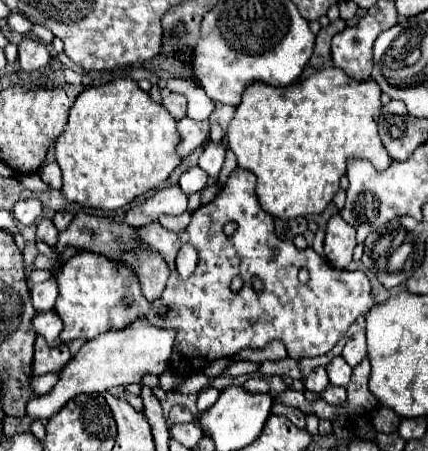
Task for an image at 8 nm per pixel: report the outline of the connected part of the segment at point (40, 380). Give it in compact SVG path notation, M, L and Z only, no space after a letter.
M48 373L35 376L31 381L31 389L38 395L48 393L53 389L59 379L59 373Z

